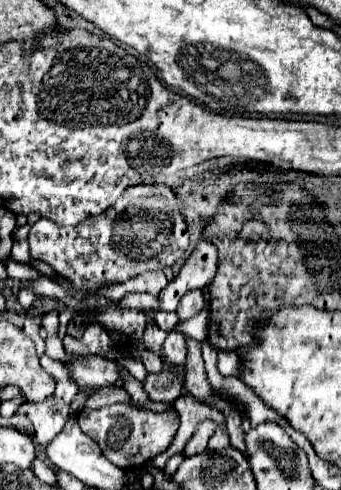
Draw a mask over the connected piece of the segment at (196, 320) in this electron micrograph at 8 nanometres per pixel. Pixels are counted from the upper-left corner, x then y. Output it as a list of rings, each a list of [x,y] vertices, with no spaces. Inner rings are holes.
[[[204,308],[198,316],[194,316],[190,320],[182,320],[176,330],[202,342],[202,340],[206,340],[206,326],[208,326],[208,308]]]

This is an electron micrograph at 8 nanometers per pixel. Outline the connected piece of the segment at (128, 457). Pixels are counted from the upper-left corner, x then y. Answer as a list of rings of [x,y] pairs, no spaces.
[[[110,404],[98,410],[80,412],[76,420],[82,432],[100,444],[104,456],[112,460],[112,464],[128,470],[140,468],[154,456],[168,450],[180,426],[180,416],[172,406],[164,412],[152,412],[152,410],[140,410],[132,404]]]

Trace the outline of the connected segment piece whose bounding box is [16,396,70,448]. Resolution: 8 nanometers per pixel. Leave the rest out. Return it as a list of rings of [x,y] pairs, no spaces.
[[[50,396],[48,400],[40,403],[24,403],[17,412],[19,414],[28,414],[32,424],[34,424],[34,436],[42,448],[46,448],[64,428],[66,420],[70,418],[68,404]]]

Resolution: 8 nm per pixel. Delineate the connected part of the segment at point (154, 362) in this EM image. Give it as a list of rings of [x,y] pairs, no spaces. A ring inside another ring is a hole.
[[[144,350],[144,352],[142,352],[142,362],[144,362],[144,366],[146,366],[148,372],[160,372],[160,370],[164,368],[162,358],[160,358],[158,354],[150,352],[150,350]]]

